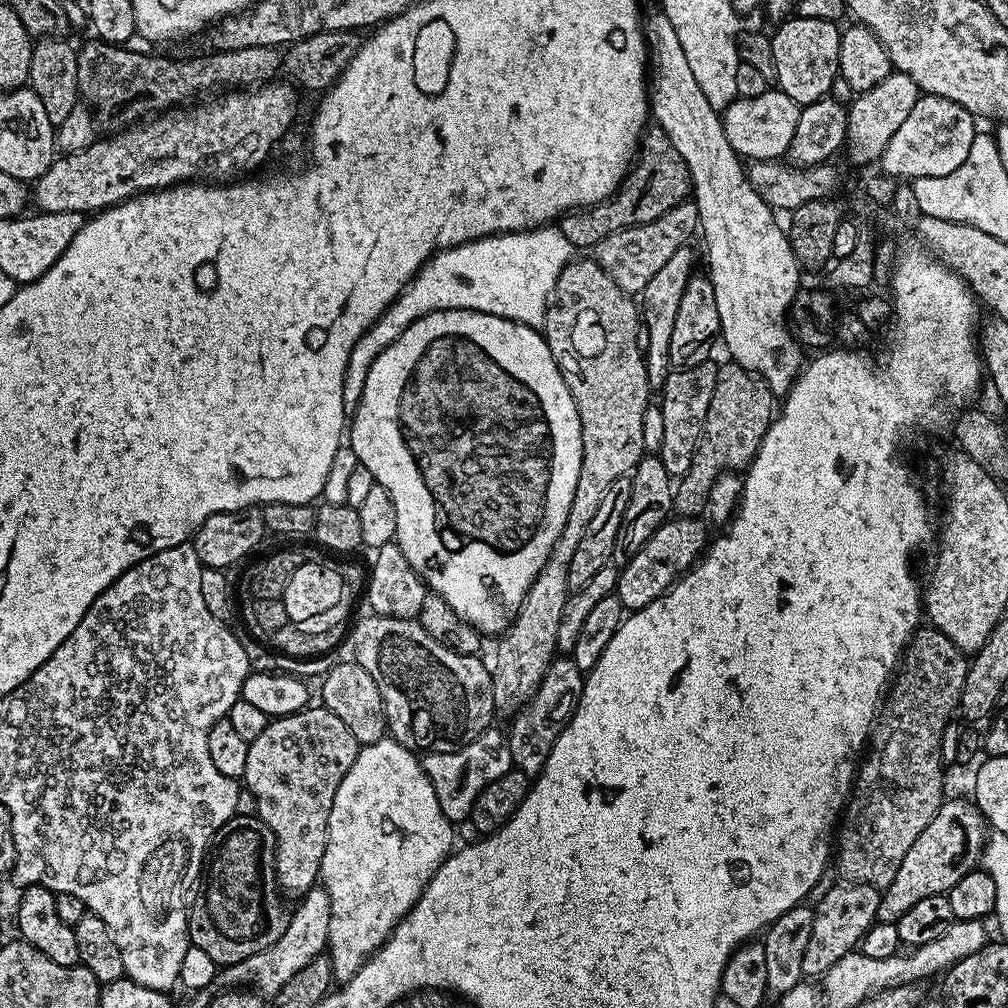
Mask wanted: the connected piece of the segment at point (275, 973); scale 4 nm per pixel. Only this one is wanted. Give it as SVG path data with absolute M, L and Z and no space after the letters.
M313 886L309 892L303 893L300 905L288 917L288 929L270 946L266 946L258 954L250 954L237 964L221 967L216 974L216 984L224 990L240 990L247 986L265 998L271 998L318 955L327 949L330 934L330 894L323 886Z

